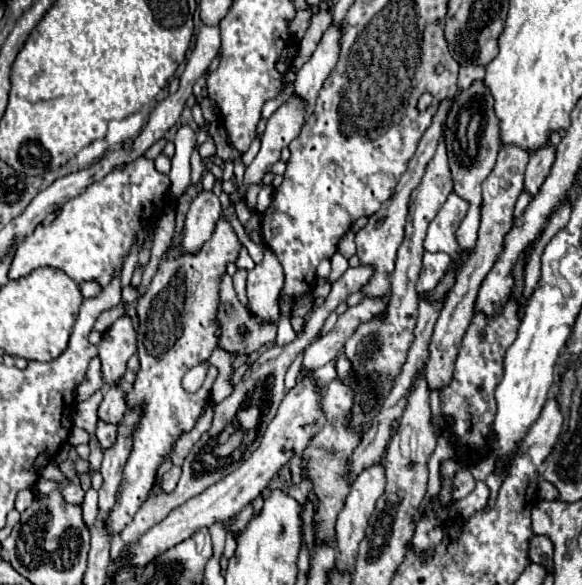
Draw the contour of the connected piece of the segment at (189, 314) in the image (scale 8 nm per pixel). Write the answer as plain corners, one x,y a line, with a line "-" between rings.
222,217
218,221
218,227
216,227
210,243
206,243
206,247
202,247
202,251
198,255
182,255
182,259
160,261
156,277
152,279
144,297
140,297
140,301
138,301
136,311
138,311
138,321
140,321
140,327
138,327
140,371
138,371
134,389
128,393
126,401
130,407
130,403
138,403
138,399
142,399
142,403
146,403
146,415
142,417
142,427
138,427
138,435
134,435
134,447
132,447
130,459
124,467
124,477
122,477
122,483
116,493
116,505
104,519
106,529
110,531
110,537
114,537
116,533
122,533
122,529
132,521
134,513
146,501
148,491
152,489
152,485
156,481
158,465
166,461
166,451
170,451
170,447
174,445
174,439
178,439
178,435
182,431
190,431
190,427
194,427
198,415
202,413
202,407
210,399
210,389
218,377
218,369
214,365
208,365
204,385
196,393
186,393
182,389
182,377
192,367
200,365
202,361
208,361
212,351
218,347
218,343
216,343
216,307
218,307
220,279
226,273
226,265
234,263
238,259
240,247
242,247
242,243
238,241
234,229

